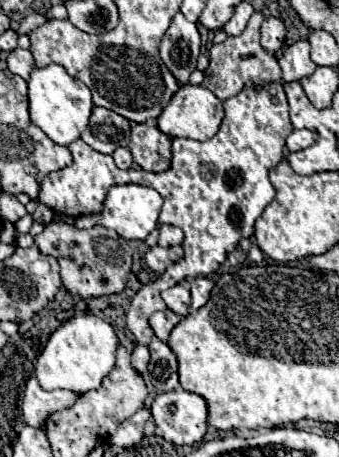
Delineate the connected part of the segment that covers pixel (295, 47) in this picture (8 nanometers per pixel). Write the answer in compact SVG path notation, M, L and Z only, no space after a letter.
M297 41L289 45L279 59L281 71L283 71L283 81L301 81L313 73L317 67L311 57L309 57L309 43L307 41Z

